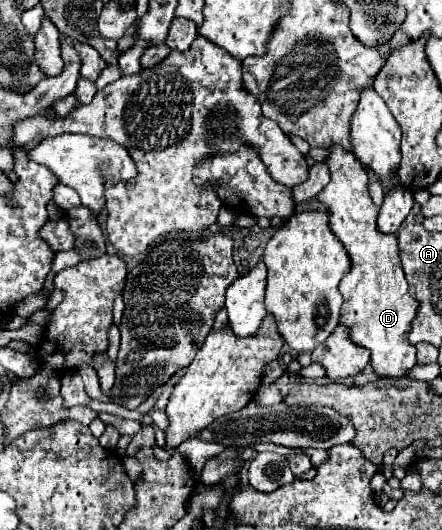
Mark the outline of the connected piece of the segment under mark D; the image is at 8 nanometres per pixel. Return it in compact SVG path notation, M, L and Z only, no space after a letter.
M337 145L329 151L331 155L327 165L331 181L319 193L319 201L329 209L329 213L333 211L329 215L329 227L341 239L351 259L351 269L339 285L345 299L339 323L349 329L349 337L355 345L369 349L369 363L379 377L405 377L407 371L417 365L415 345L407 341L411 321L417 315L417 301L411 297L403 275L397 237L377 231L379 207L367 193L367 171L359 159Z

